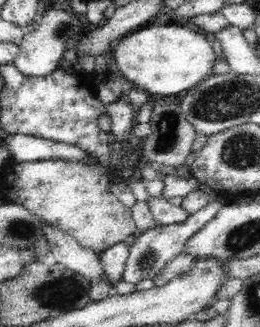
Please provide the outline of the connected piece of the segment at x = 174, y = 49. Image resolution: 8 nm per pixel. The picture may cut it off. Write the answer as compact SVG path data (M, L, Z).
M156 20L153 25L144 26L118 42L112 56L116 60L123 80L132 87L136 85L153 99L174 99L192 90L213 74L216 60L214 50L202 34L185 26L171 25Z

